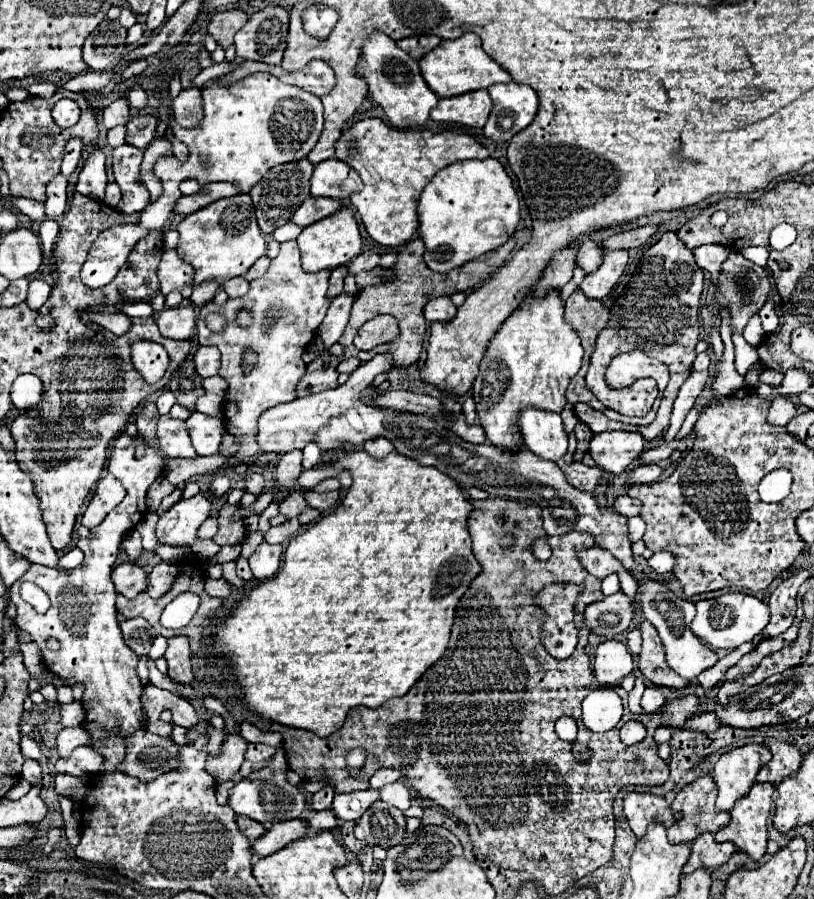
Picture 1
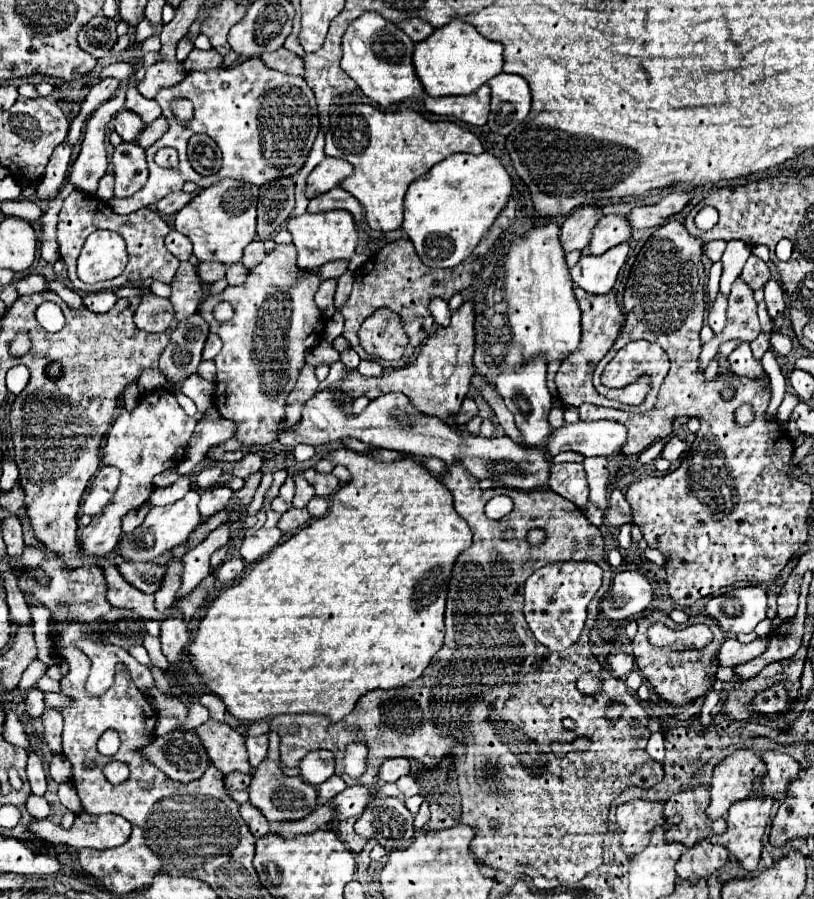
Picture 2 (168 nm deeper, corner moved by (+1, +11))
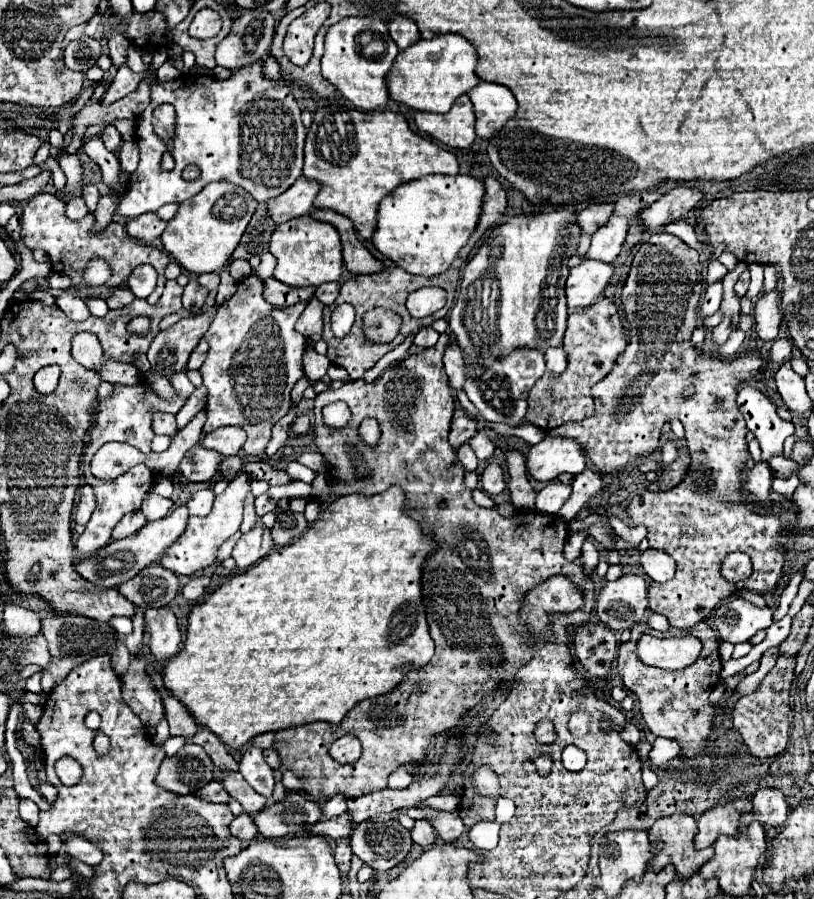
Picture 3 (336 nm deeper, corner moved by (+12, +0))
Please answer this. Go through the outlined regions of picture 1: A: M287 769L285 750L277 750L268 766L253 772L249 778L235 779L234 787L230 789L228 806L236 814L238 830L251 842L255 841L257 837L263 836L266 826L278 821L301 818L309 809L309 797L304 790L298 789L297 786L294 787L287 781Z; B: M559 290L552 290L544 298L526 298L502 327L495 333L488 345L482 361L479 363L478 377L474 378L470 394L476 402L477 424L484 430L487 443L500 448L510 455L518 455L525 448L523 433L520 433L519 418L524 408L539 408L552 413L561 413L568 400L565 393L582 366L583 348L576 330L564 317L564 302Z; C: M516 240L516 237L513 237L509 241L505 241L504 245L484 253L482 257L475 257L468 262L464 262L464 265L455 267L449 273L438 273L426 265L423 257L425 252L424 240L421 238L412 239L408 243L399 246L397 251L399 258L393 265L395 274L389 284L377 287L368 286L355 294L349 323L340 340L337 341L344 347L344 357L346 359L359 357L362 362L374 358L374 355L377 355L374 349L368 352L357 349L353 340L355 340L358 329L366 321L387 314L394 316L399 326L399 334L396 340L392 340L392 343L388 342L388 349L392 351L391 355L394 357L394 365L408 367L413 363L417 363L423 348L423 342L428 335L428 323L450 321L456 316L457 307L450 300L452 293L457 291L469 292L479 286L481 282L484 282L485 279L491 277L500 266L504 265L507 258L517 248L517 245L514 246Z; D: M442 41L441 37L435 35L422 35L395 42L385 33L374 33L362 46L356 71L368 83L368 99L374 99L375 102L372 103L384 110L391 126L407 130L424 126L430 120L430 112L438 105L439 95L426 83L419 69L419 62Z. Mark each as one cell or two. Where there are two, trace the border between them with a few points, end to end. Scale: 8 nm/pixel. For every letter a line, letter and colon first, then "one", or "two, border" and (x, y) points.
A: two, border (236, 815), (243, 814), (266, 825)
B: one
C: two, border (449, 296), (435, 296), (423, 307), (422, 312), (428, 322)
D: two, border (395, 44), (407, 52), (419, 61)

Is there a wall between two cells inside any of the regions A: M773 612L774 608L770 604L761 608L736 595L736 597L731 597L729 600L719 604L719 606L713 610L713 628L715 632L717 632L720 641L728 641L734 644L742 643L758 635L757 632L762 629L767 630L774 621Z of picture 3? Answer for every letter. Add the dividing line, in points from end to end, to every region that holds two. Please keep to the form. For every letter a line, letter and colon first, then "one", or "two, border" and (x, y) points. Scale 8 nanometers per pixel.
A: one

